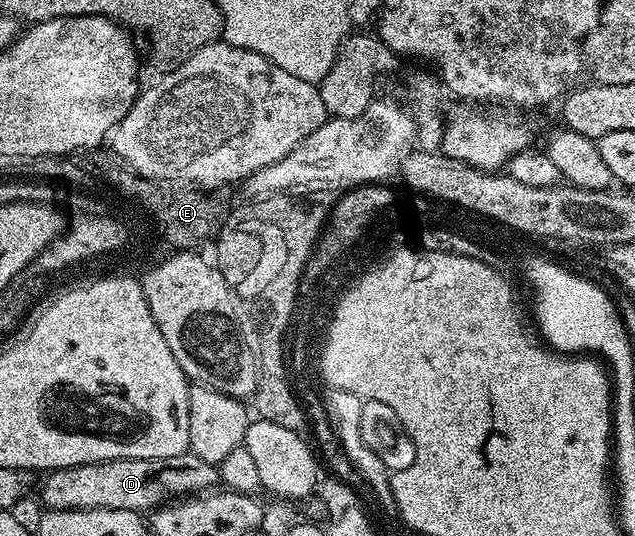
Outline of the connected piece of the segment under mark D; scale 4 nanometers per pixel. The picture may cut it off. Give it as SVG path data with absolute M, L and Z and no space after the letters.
M189 451L168 459L116 459L77 465L71 469L55 469L41 478L40 501L46 509L123 509L133 513L153 511L160 505L201 495L220 481L217 465L204 463Z

